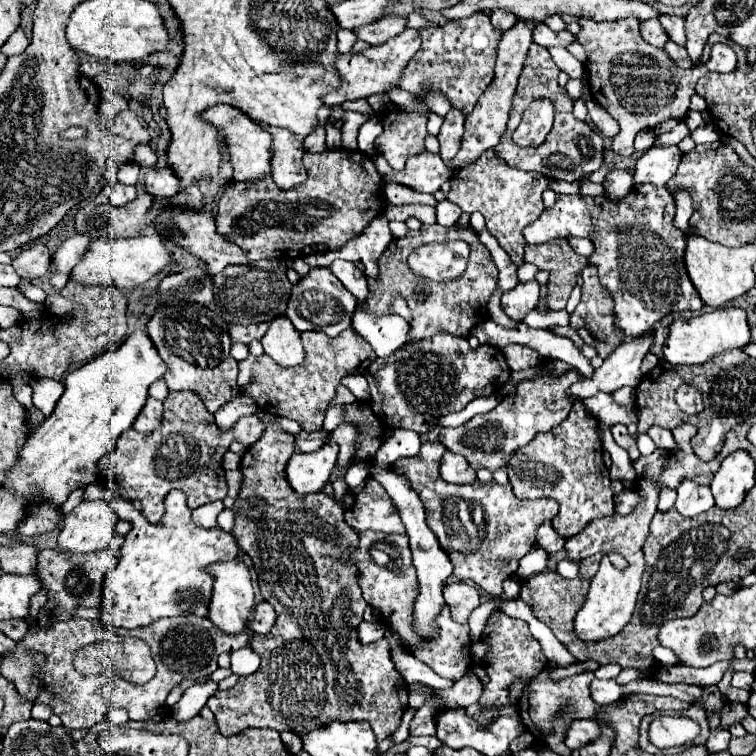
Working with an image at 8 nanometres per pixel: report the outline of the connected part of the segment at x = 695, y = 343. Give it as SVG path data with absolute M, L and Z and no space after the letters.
M729 306L729 308L717 308L713 312L707 312L689 320L675 320L671 324L669 338L663 346L663 356L673 366L705 364L723 352L745 348L747 344L751 344L751 328L747 324L747 312L743 312L743 308Z

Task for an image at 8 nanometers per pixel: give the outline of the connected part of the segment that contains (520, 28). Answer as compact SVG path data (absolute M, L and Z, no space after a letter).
M517 22L515 28L511 28L511 32L503 34L503 38L499 42L499 48L497 48L497 66L495 66L493 82L487 86L487 90L481 94L479 102L475 104L473 112L467 116L467 128L465 128L465 134L463 134L461 150L449 162L449 166L453 170L463 170L463 168L471 166L485 150L497 146L499 140L501 140L501 136L505 134L507 118L509 118L509 112L511 112L513 94L515 94L515 88L517 88L517 78L519 78L519 74L523 70L529 46L533 44L531 24L533 22Z

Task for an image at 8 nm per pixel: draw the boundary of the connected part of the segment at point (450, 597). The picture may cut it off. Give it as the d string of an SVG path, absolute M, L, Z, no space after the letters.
M467 582L447 584L445 590L443 590L443 596L445 596L445 602L451 608L451 614L459 622L465 622L469 618L471 610L477 608L479 602L481 602L477 588L471 586L471 584L467 584Z

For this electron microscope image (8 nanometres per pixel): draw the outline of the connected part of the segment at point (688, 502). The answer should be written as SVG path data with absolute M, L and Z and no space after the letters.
M681 480L677 488L677 502L675 508L687 518L699 516L701 512L707 512L715 504L715 498L711 494L711 488L705 484L697 484L693 480Z

